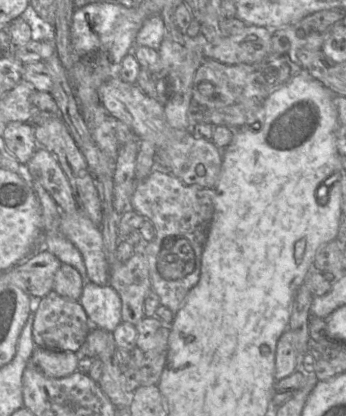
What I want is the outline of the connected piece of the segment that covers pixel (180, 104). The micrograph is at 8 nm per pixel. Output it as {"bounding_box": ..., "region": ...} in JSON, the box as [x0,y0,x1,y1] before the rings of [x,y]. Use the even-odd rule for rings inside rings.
{"bounding_box":[157,33,206,130],"region":[[[200,33],[196,37],[184,34],[184,43],[178,44],[170,38],[164,38],[157,52],[161,60],[161,80],[166,85],[165,116],[171,127],[179,130],[189,130],[188,109],[193,101],[193,79],[198,67],[205,60],[204,46],[206,40]]]}

